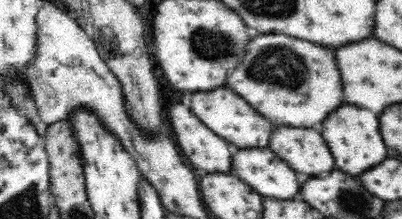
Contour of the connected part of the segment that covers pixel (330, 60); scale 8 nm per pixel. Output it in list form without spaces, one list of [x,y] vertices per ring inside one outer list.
[[[283,33],[259,34],[251,39],[247,59],[230,73],[227,85],[259,113],[279,125],[315,127],[345,105],[343,81],[335,53],[323,45]]]

